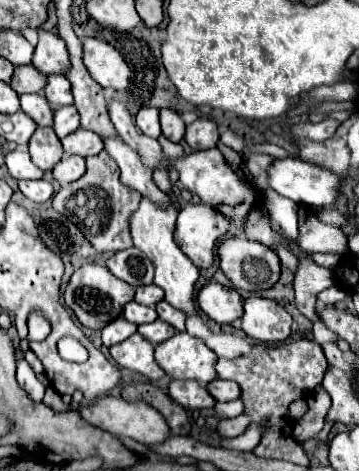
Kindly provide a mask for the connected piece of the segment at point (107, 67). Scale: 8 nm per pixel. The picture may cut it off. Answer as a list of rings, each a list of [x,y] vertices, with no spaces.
[[[85,38],[83,62],[89,74],[103,86],[113,90],[127,90],[131,84],[131,70],[123,56],[103,40]]]

